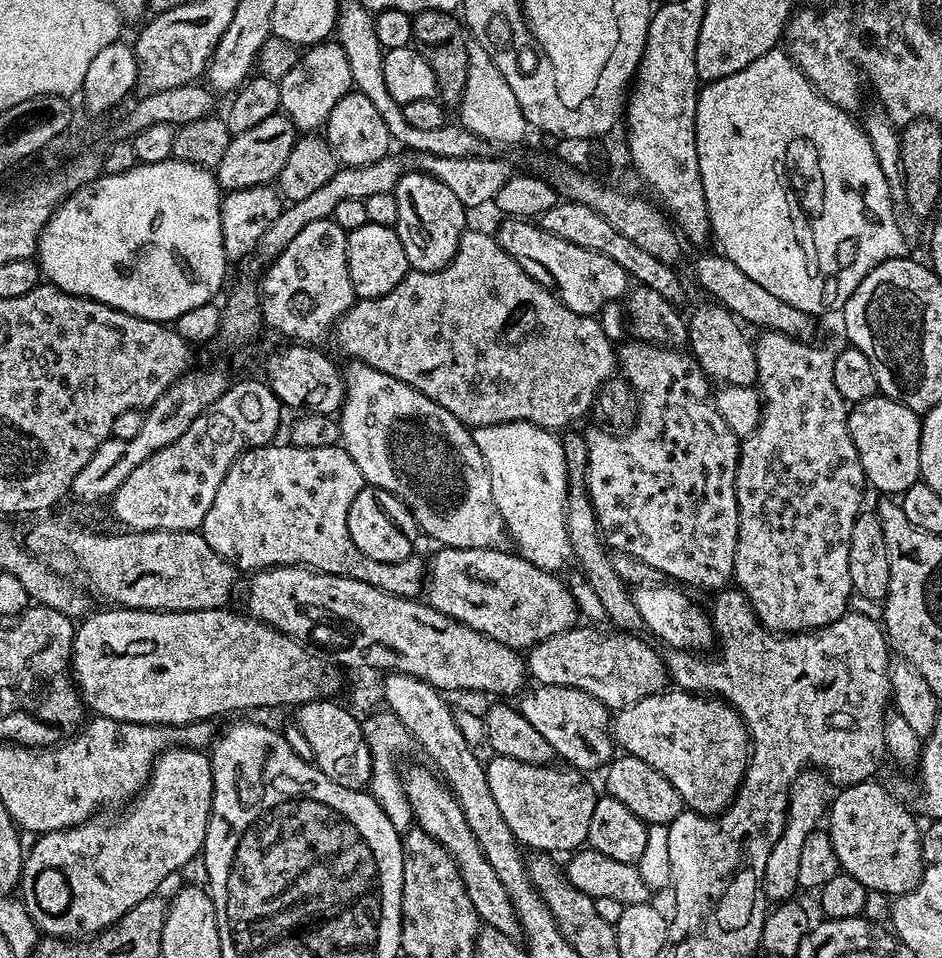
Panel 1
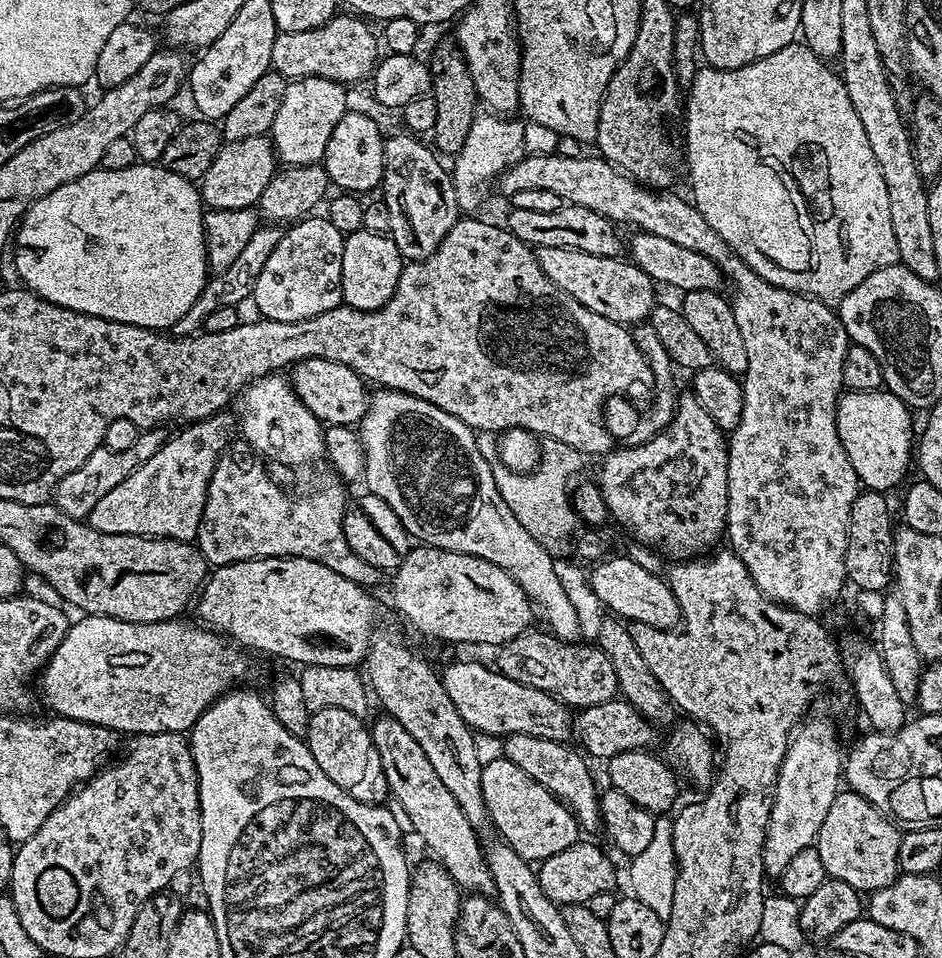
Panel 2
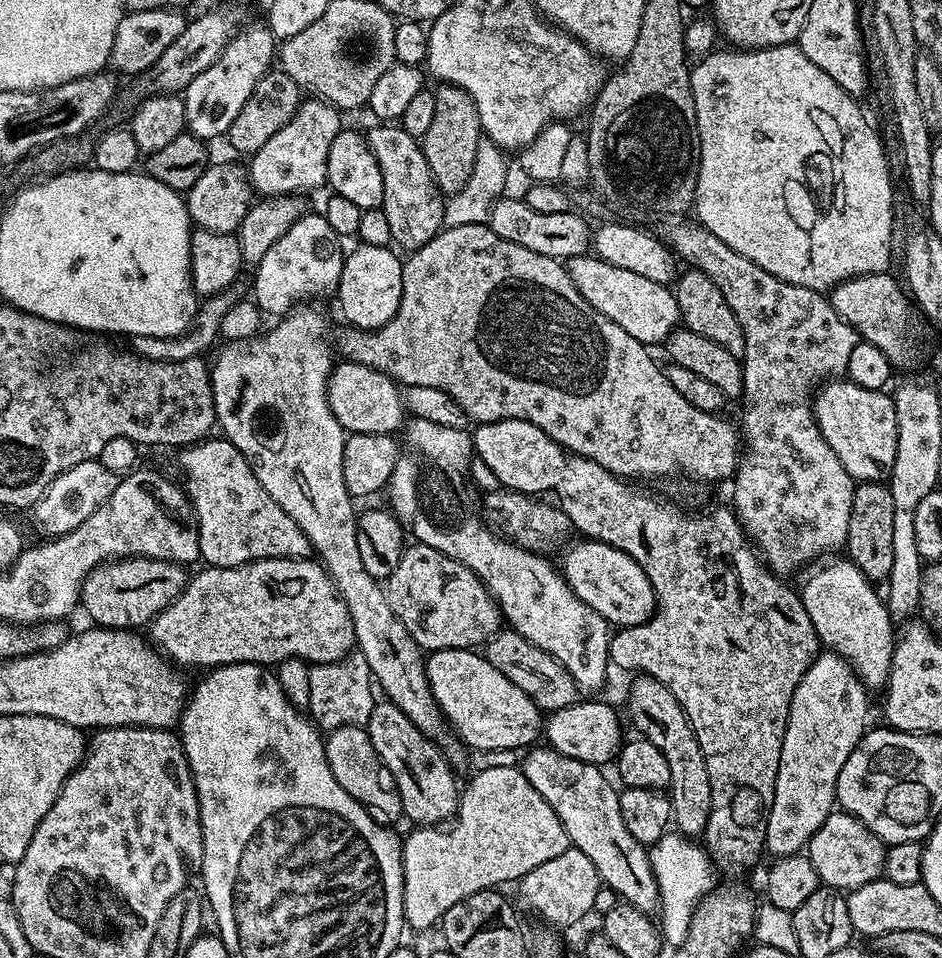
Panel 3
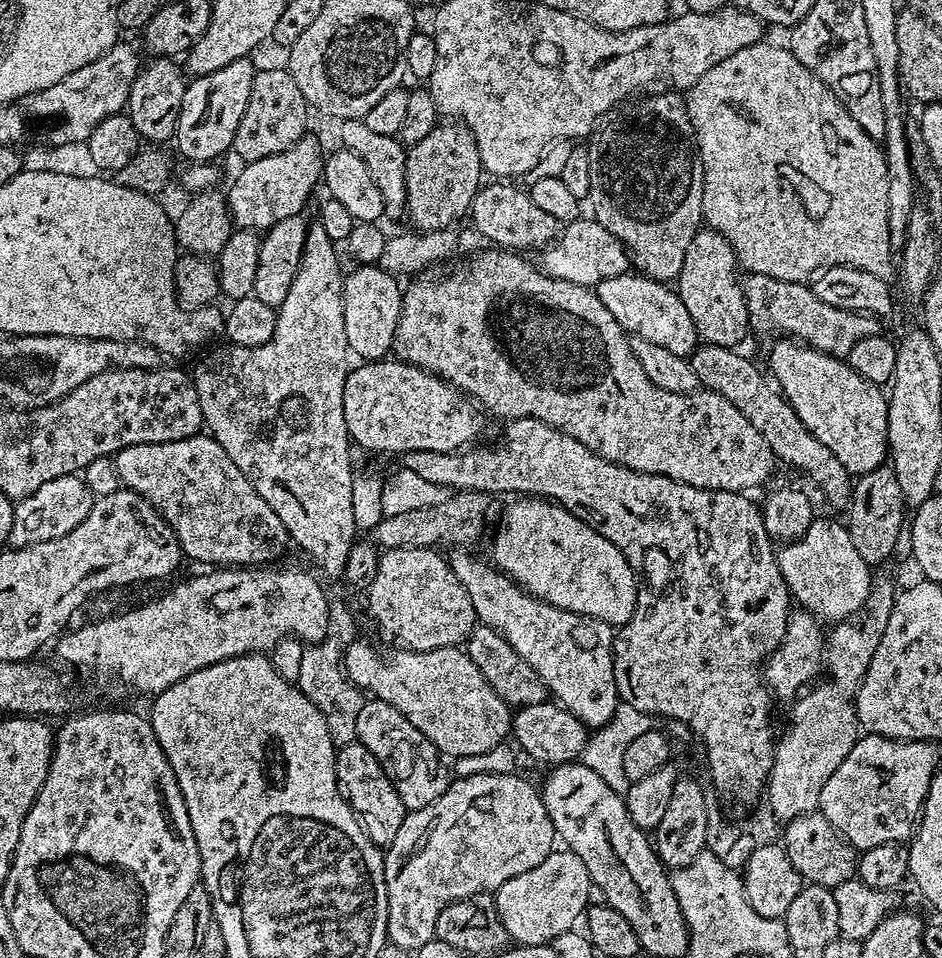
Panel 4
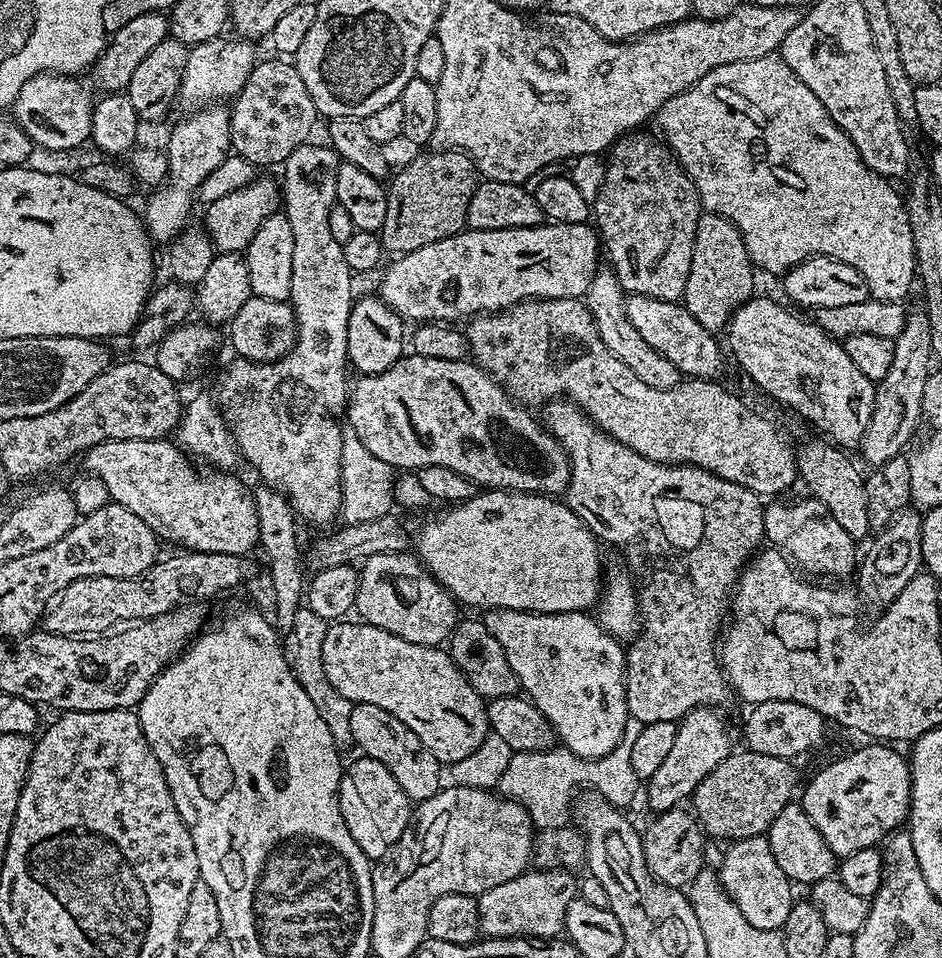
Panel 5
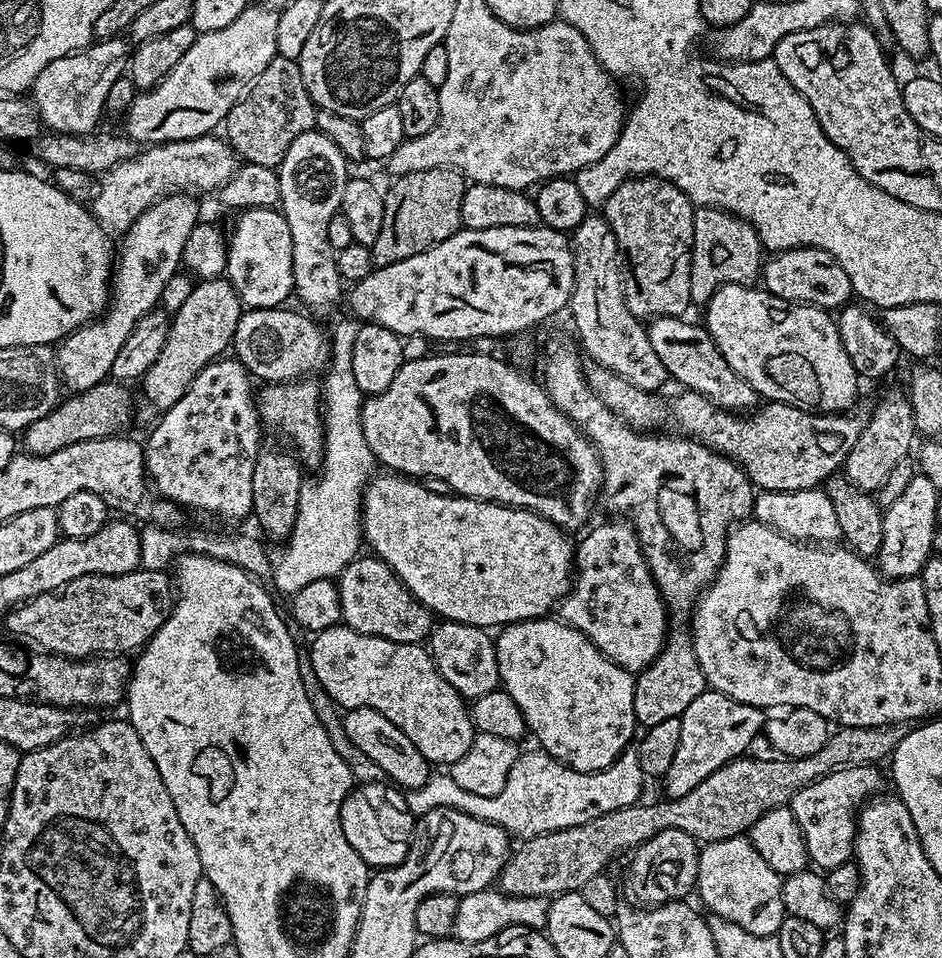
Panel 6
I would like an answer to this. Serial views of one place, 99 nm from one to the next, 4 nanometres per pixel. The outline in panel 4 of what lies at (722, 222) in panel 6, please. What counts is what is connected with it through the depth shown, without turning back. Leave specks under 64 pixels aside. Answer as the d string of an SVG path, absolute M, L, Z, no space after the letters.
M710 227L697 228L694 238L690 238L690 246L686 246L686 258L682 258L682 270L674 281L674 290L690 313L697 337L705 344L739 349L740 343L750 336L748 303L736 272L738 261L730 242Z

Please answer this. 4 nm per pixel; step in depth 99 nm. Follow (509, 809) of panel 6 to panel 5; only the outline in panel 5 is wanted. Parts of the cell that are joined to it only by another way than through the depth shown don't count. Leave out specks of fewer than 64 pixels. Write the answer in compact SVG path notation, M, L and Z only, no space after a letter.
M629 717L618 746L601 759L583 759L563 746L549 751L515 752L500 779L499 793L523 805L531 814L533 825L540 830L565 827L572 816L571 806L577 794L583 790L603 796L616 807L626 808L637 796L639 788L640 791L642 788L642 781L637 778L630 762L630 753L644 726L638 719Z

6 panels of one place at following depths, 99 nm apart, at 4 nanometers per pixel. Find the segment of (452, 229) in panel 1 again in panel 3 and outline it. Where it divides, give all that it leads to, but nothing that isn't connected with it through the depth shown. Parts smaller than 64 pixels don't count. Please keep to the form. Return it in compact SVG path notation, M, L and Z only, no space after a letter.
M380 122L375 126L377 128L367 129L366 135L382 170L382 207L390 222L390 234L397 245L400 243L407 250L426 246L445 227L445 197L437 190L430 168L426 166L421 141L392 122Z

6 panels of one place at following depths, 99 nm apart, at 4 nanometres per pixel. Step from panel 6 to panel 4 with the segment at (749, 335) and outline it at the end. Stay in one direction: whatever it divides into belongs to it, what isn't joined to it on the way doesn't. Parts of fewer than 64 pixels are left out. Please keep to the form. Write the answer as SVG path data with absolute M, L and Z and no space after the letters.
M780 338L768 352L767 371L774 377L781 393L798 414L804 428L822 442L842 462L853 477L864 476L870 470L881 467L889 459L888 450L888 396L881 385L862 378L839 356L828 356L816 348L809 348L791 338Z

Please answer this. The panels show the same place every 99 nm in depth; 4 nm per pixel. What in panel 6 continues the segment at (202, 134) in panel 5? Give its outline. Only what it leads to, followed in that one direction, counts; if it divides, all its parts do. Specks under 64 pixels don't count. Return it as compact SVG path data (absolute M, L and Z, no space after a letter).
M192 194L165 196L123 233L121 240L124 241L118 244L118 259L110 281L108 307L55 345L56 367L69 393L85 392L105 383L112 375L114 357L122 350L126 338L130 338L134 326L138 326L146 314L157 311L166 282L181 271L186 238L190 238L190 230L201 223L200 204L196 200L199 199Z

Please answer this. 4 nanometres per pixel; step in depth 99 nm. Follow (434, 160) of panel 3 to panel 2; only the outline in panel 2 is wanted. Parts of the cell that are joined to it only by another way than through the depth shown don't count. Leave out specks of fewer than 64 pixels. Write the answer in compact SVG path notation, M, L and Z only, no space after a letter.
M452 42L440 44L433 50L430 71L432 74L430 95L434 98L434 106L438 106L438 118L434 118L430 140L433 140L431 143L437 153L455 154L466 141L470 126L478 115L478 97L474 78L470 78L470 70L466 66L464 56Z

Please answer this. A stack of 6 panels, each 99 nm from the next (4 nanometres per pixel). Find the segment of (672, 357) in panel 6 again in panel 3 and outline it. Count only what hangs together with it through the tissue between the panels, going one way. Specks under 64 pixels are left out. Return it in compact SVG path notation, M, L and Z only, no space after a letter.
M594 254L571 257L566 267L574 286L594 306L598 314L606 314L610 322L618 322L630 338L638 338L645 346L663 345L668 336L676 331L681 323L676 293L669 285L649 282L631 270L622 270L619 266L610 266Z

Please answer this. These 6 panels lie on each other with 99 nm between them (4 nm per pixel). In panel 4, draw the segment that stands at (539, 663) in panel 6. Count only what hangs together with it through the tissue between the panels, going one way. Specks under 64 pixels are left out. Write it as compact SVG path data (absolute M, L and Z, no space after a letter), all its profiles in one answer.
M456 550L456 553L450 556L450 563L458 582L462 582L466 594L470 594L477 621L483 627L492 628L502 638L506 638L506 642L510 642L510 646L514 646L514 650L518 650L518 654L522 654L522 658L526 658L526 662L534 666L534 670L548 687L551 699L560 707L567 708L570 714L574 714L583 724L587 724L589 729L595 730L610 721L618 703L612 669L613 625L604 624L589 616L579 616L577 612L567 612L544 600L538 600L499 568L488 562L483 564L478 557L464 551L468 550Z

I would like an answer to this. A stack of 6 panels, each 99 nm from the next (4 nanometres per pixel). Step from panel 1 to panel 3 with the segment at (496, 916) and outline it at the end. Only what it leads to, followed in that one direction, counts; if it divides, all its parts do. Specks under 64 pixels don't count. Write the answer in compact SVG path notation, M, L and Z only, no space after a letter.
M386 698L374 704L366 727L374 750L398 786L404 816L407 819L412 819L411 823L416 826L440 826L451 821L452 817L456 815L458 784L456 788L456 776L452 773L447 758L440 753L439 748L435 745L437 743L425 735L422 730L418 730L418 726L414 726L414 722L410 722L410 718L406 718L406 714L402 714L402 710L398 710L398 706L394 706Z

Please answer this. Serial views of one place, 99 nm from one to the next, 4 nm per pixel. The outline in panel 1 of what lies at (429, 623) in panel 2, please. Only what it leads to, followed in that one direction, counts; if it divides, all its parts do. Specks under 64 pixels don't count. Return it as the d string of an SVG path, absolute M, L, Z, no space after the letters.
M446 548L435 549L432 564L426 568L426 603L434 610L478 630L517 650L533 648L538 642L554 634L562 634L577 623L578 613L572 592L557 573L547 572L526 562L515 551L498 548Z

